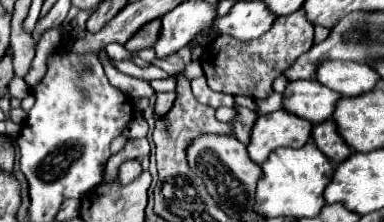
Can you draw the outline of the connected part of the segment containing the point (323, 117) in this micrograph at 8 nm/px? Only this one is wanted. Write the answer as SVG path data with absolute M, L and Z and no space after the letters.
M315 79L307 81L291 81L283 93L283 109L293 113L295 117L307 119L309 123L323 123L331 117L335 109L335 101L341 95L321 85Z

